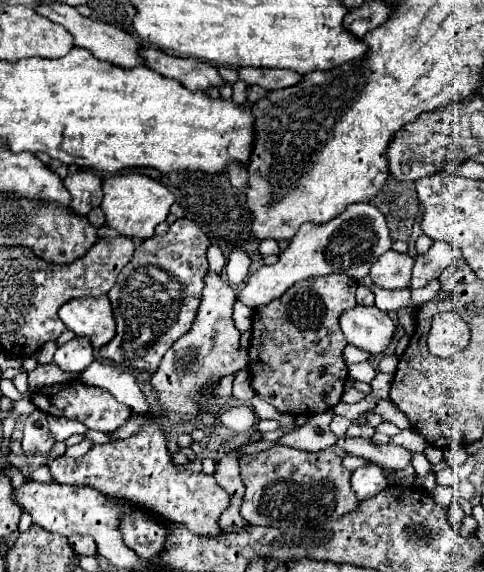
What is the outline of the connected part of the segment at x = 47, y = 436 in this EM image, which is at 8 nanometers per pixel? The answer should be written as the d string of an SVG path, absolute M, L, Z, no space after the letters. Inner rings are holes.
M34 410L24 424L22 450L26 456L30 454L46 454L54 446L54 436L46 422L46 412Z

